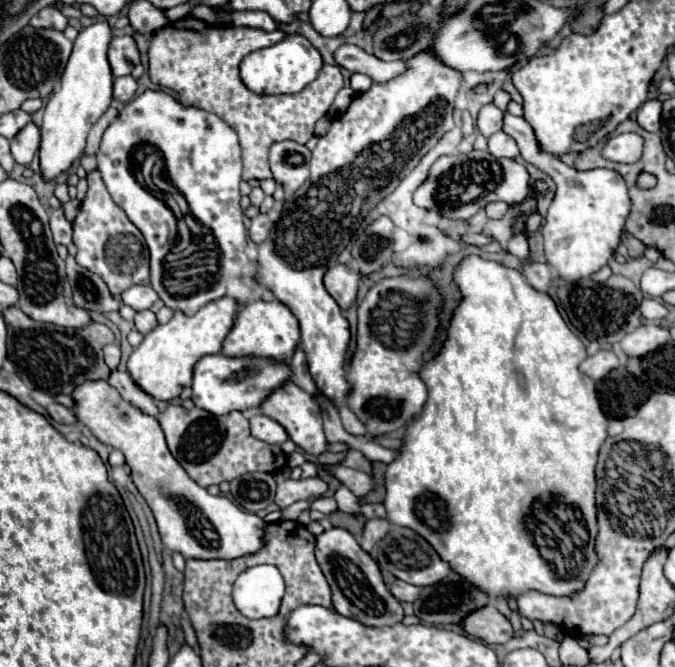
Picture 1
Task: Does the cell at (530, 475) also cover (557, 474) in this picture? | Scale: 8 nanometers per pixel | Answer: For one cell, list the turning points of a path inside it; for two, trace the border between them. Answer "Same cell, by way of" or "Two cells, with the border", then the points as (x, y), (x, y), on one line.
Same cell, by way of (543, 468)

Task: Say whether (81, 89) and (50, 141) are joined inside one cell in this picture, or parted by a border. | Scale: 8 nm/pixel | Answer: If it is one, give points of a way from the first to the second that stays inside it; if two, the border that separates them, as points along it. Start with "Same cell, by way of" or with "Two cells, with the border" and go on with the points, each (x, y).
Same cell, by way of (66, 115)

